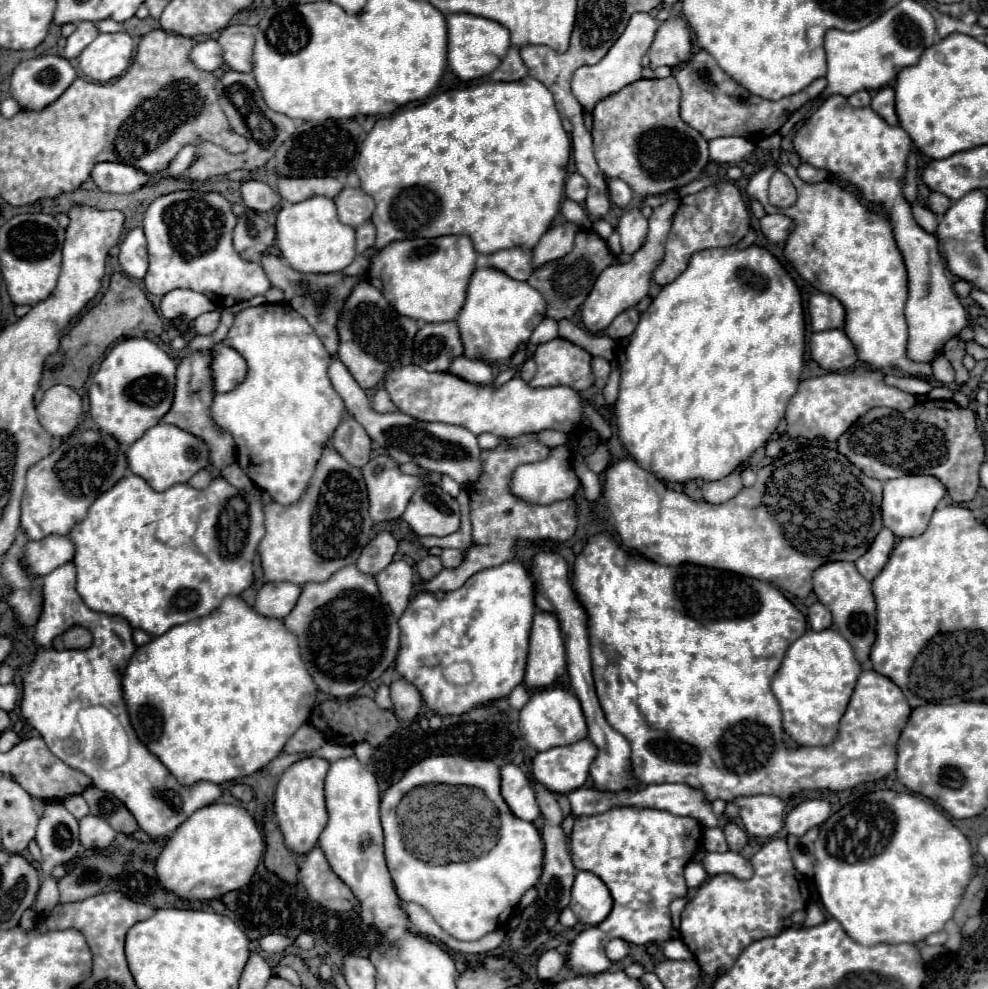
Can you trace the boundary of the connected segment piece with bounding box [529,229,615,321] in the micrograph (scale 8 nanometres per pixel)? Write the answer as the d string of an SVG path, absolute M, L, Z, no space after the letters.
M585 229L575 237L573 251L567 257L549 261L549 263L541 265L537 271L533 271L533 275L529 277L529 285L545 295L545 299L547 299L547 317L557 319L557 321L569 319L569 317L573 317L577 307L587 299L597 275L605 267L613 265L613 261L615 261L615 257L611 255L607 243L597 233L593 233L591 229Z

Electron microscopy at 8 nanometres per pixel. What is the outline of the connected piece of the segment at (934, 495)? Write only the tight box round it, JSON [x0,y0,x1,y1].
[883,475,947,539]

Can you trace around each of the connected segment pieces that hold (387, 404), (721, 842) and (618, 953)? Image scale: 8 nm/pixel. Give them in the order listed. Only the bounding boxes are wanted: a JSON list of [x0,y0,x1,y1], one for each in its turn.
[[373,387,399,413],[703,827,727,851],[607,939,629,961]]

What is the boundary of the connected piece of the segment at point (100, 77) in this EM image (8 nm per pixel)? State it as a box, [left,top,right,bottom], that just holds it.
[79,33,133,83]

